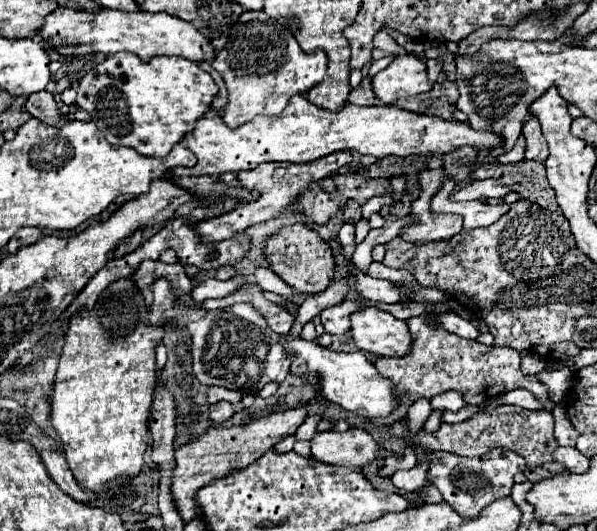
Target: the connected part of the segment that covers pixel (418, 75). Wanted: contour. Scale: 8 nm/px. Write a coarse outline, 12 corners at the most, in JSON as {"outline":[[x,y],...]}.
{"outline":[[397,56],[373,78],[383,104],[429,92],[425,62]]}

